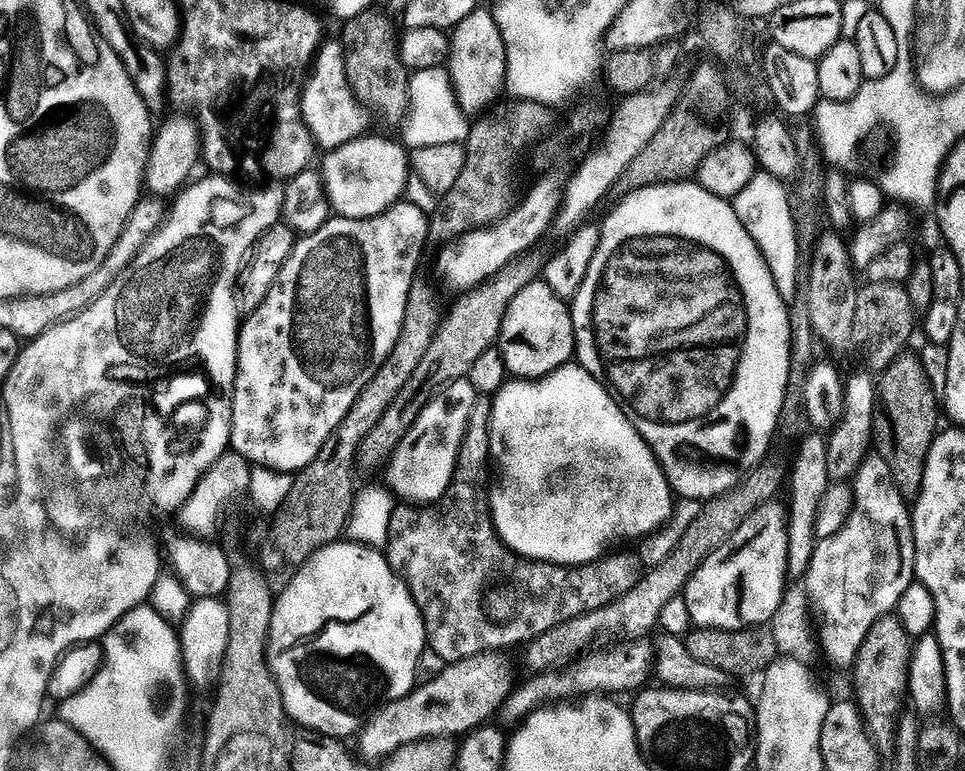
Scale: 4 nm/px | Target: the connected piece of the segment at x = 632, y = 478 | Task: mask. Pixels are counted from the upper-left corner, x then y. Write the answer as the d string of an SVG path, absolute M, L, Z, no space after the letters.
M569 362L556 372L543 376L540 379L513 379L505 383L499 392L495 393L492 404L492 420L490 419L490 431L492 434L492 460L500 467L504 475L504 485L493 491L490 496L492 505L492 523L496 526L496 532L501 540L512 549L518 556L525 560L550 564L553 566L579 566L582 564L593 564L611 553L615 544L623 540L643 541L653 533L659 532L673 519L674 515L674 493L667 476L656 458L656 453L649 448L636 432L636 428L628 417L624 415L615 395L603 383L599 384L597 377L586 371L581 366Z

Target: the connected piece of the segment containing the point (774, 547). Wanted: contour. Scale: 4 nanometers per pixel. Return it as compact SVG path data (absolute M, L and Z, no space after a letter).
M773 502L754 510L738 529L733 529L733 536L727 544L706 558L684 589L682 597L689 607L691 623L697 629L717 632L742 632L771 625L790 584L788 556L791 557L793 552L789 536L789 509L784 504L780 505L780 502Z

